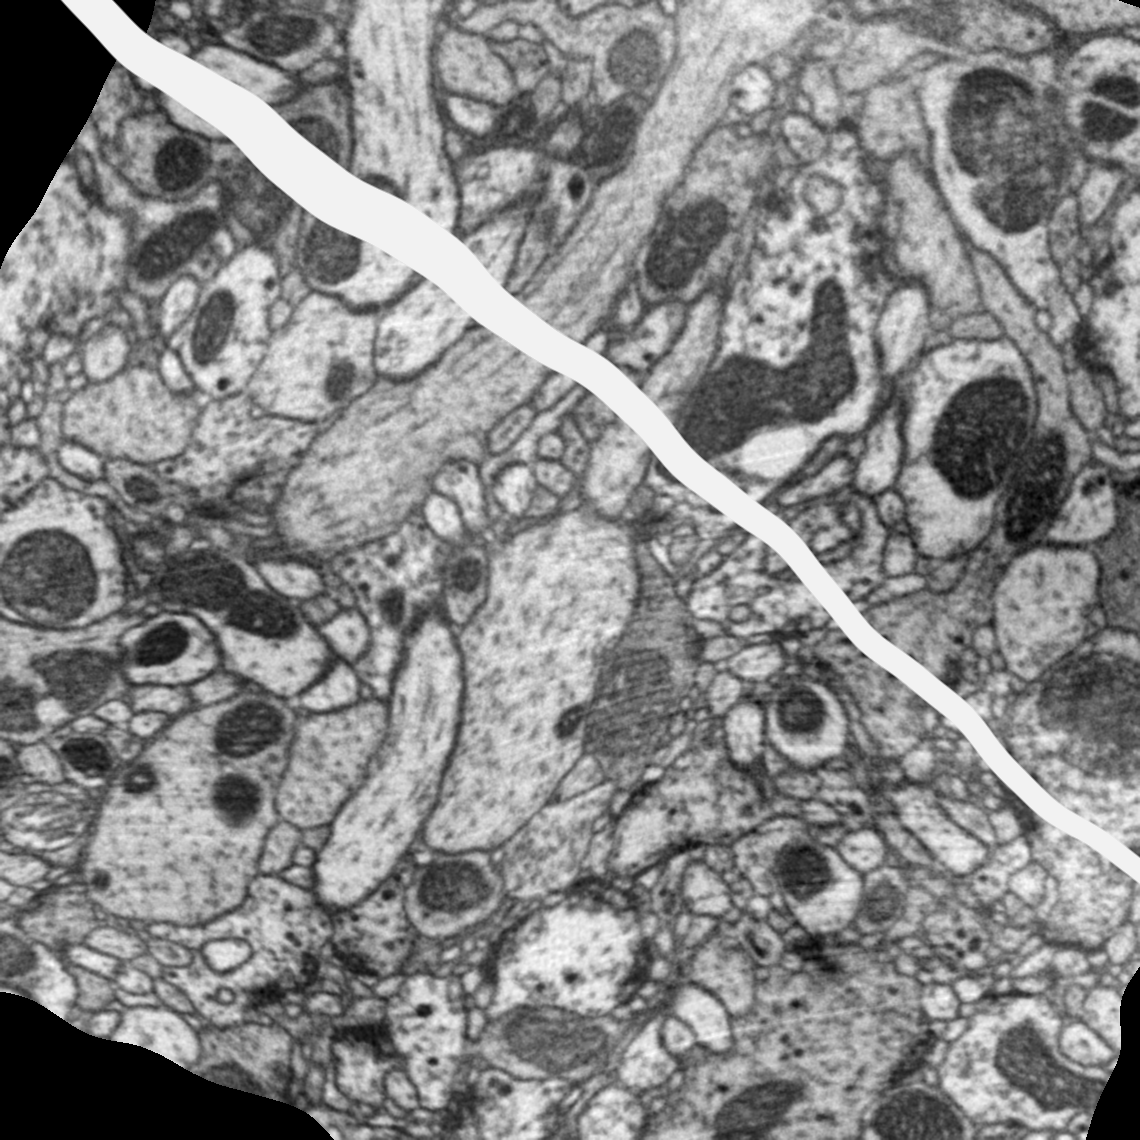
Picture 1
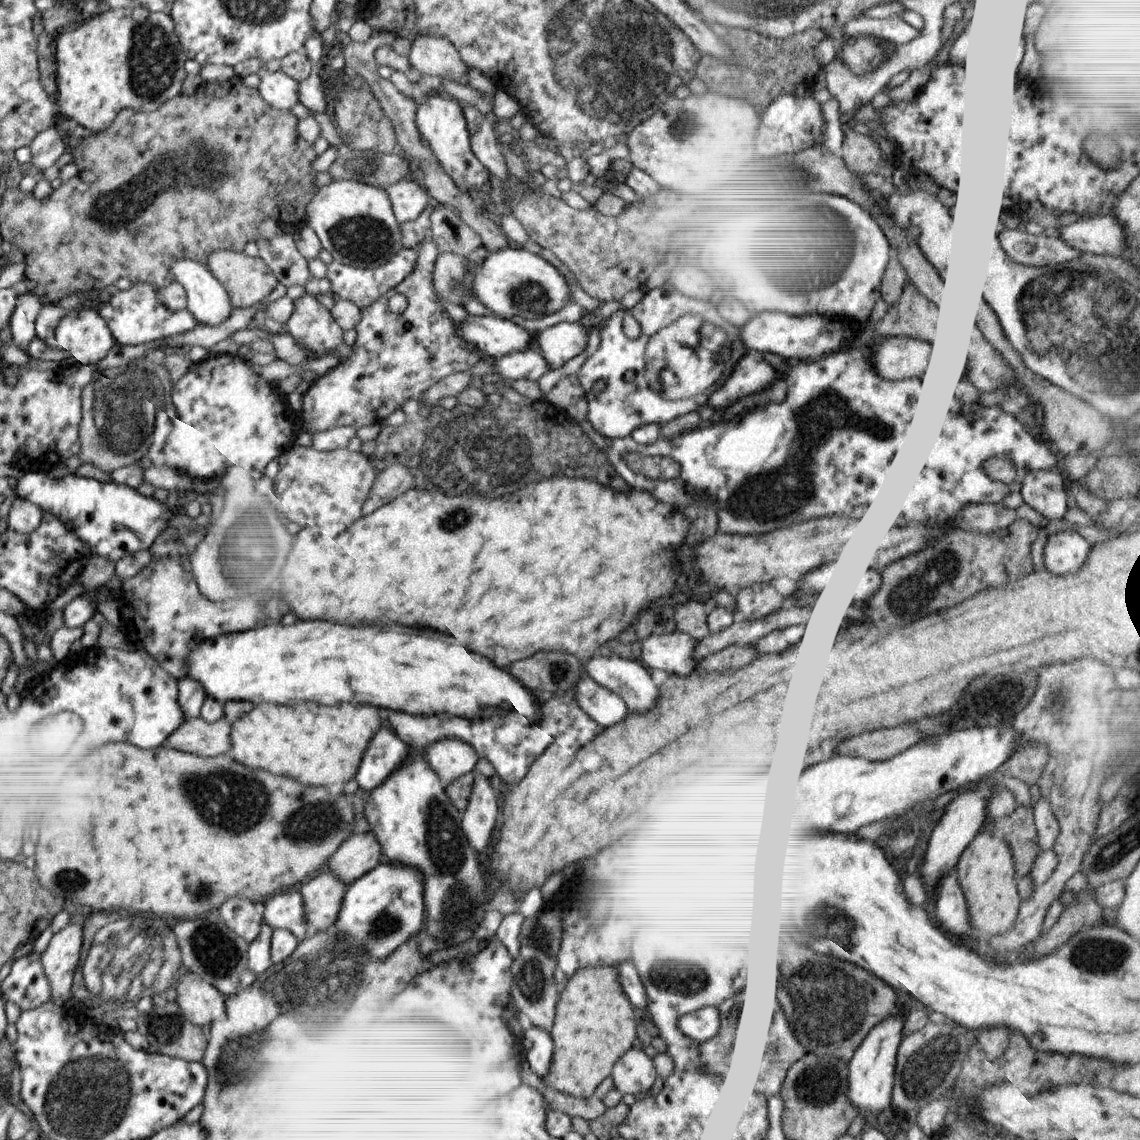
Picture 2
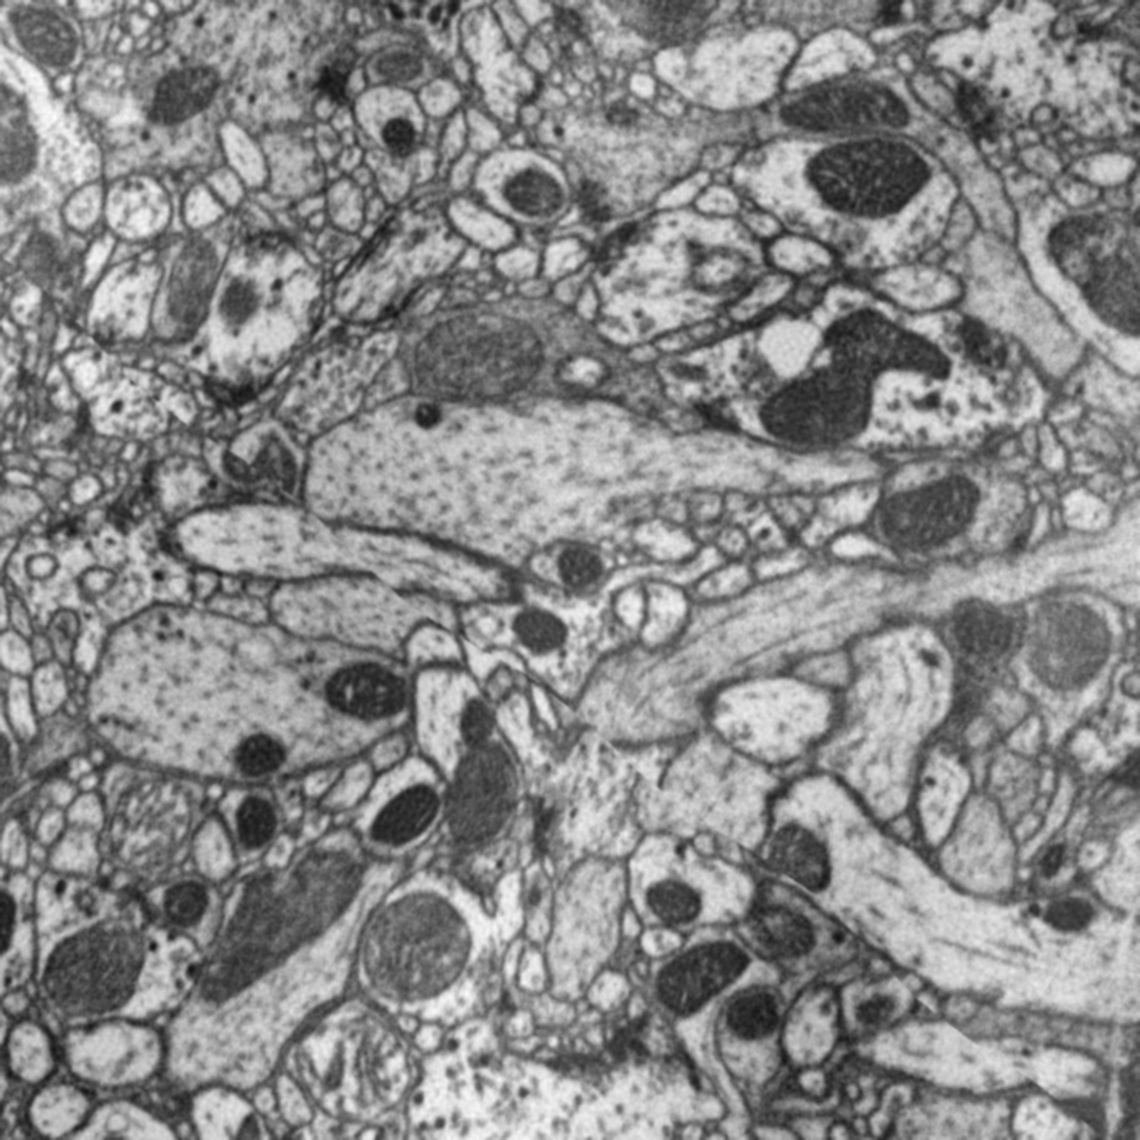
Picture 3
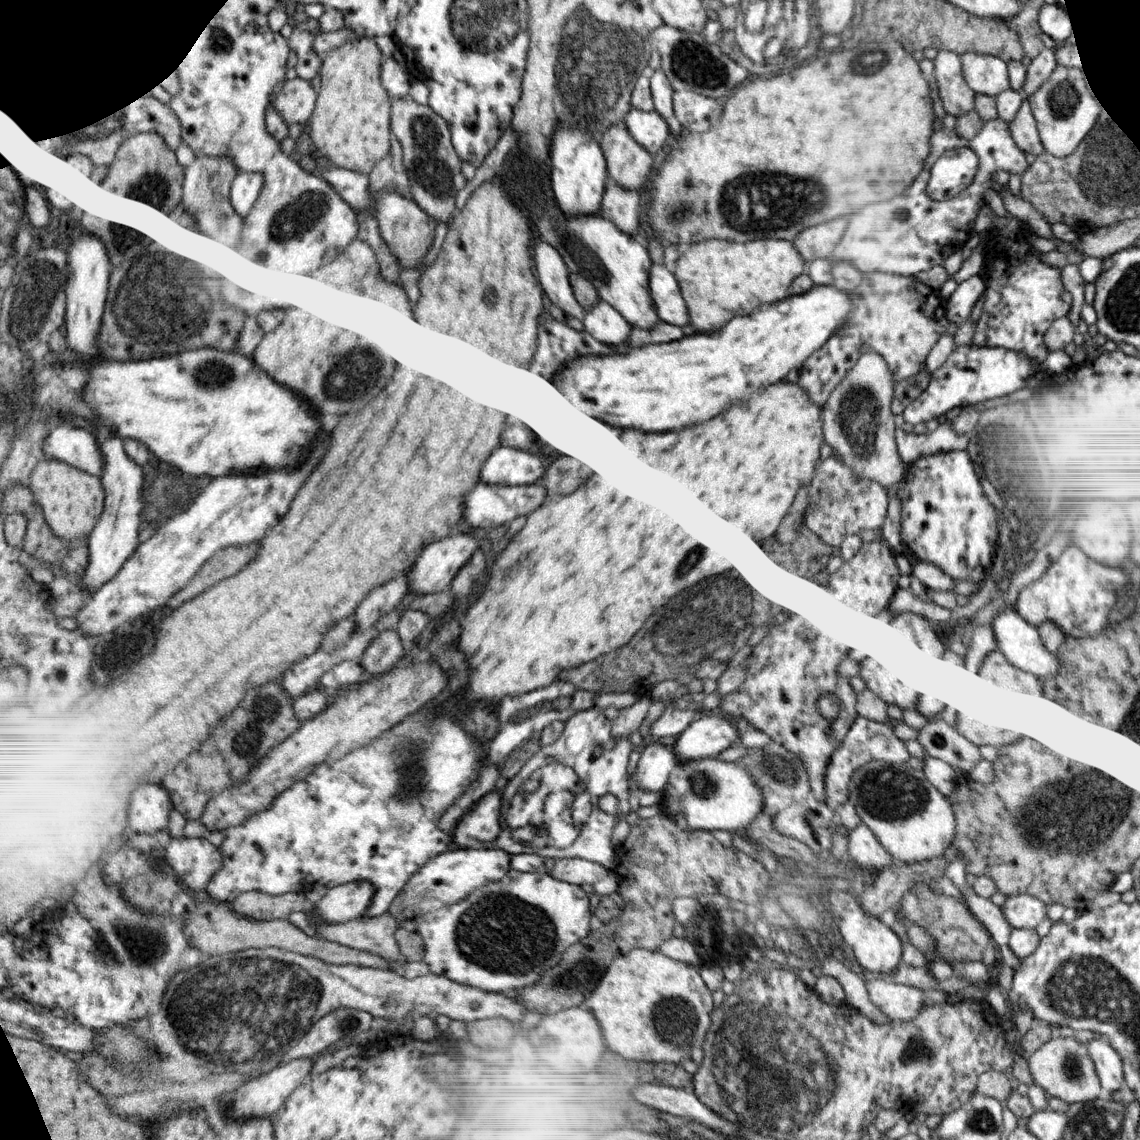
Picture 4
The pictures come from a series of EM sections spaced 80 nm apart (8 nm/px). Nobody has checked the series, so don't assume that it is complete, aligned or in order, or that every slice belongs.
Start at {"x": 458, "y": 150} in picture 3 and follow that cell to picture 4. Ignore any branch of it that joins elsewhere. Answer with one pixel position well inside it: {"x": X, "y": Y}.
{"x": 796, "y": 660}

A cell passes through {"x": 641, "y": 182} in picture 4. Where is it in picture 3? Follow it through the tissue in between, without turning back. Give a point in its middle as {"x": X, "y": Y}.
{"x": 356, "y": 778}

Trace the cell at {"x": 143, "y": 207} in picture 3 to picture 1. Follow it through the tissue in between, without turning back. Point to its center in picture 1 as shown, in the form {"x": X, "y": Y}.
{"x": 609, "y": 1123}

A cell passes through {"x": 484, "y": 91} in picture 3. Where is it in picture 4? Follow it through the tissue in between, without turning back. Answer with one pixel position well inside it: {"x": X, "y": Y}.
{"x": 874, "y": 946}

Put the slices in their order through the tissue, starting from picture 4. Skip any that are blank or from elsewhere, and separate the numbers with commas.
4, 2, 1, 3

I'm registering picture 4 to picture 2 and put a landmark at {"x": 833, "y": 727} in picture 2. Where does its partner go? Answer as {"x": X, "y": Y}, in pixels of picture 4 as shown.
{"x": 284, "y": 562}

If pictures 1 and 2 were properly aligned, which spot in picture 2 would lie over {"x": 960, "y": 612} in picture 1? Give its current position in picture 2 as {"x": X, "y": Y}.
{"x": 659, "y": 215}

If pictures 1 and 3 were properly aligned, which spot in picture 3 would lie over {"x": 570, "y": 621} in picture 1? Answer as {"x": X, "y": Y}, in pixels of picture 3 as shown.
{"x": 550, "y": 449}

